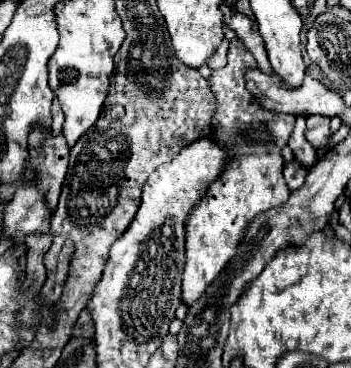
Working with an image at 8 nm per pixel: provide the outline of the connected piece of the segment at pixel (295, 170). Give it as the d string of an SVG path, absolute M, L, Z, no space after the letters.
M291 161L285 165L283 169L283 175L285 175L285 181L289 185L291 191L299 189L303 183L305 183L305 177L307 177L307 171L297 163L297 161Z

